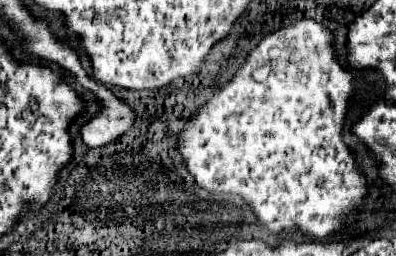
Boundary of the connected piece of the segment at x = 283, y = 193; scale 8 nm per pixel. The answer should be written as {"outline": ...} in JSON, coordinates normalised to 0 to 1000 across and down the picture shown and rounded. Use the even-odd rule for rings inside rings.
{"outline":[[[758,78],[672,133],[586,320],[475,469],[449,555],[470,656],[515,742],[606,758],[641,820],[652,875],[682,906],[763,891],[778,922],[813,938],[854,906],[874,844],[904,820],[924,773],[924,703],[894,633],[894,602],[864,547],[879,391],[909,336],[919,320],[894,336],[889,281],[854,250],[838,133],[808,86]]]}

